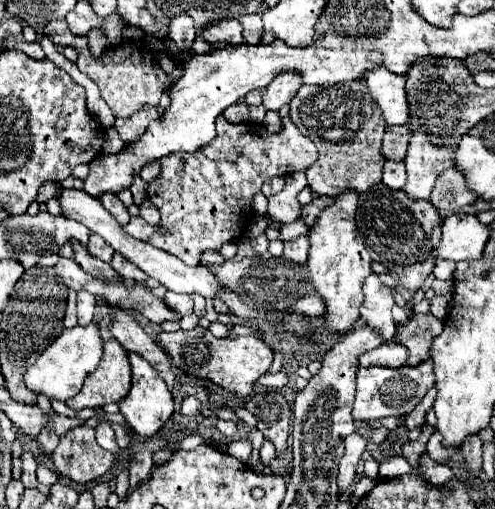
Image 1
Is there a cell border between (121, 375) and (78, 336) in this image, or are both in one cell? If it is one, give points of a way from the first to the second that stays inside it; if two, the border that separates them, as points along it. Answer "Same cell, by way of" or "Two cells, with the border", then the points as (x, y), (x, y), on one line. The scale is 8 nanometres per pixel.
Two cells, with the border (66, 402), (71, 397), (77, 395), (82, 389), (85, 379), (97, 369), (100, 363), (103, 356), (104, 343), (99, 325)

